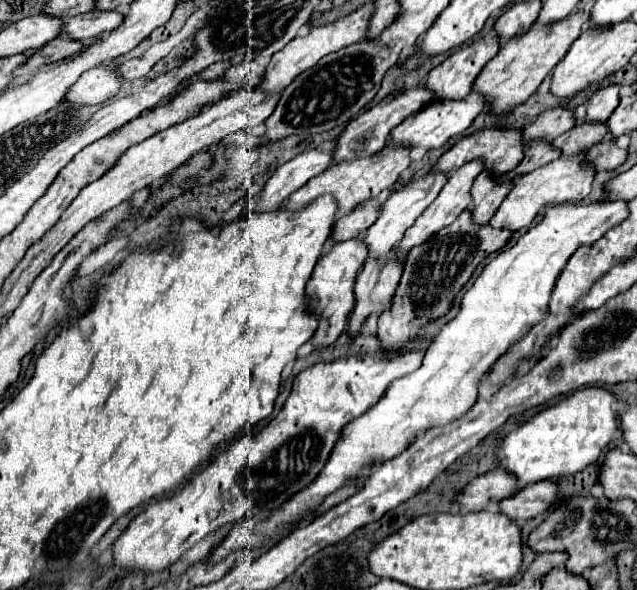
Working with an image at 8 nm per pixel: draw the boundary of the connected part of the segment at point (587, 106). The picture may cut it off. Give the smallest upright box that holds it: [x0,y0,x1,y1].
[577,85,621,123]

